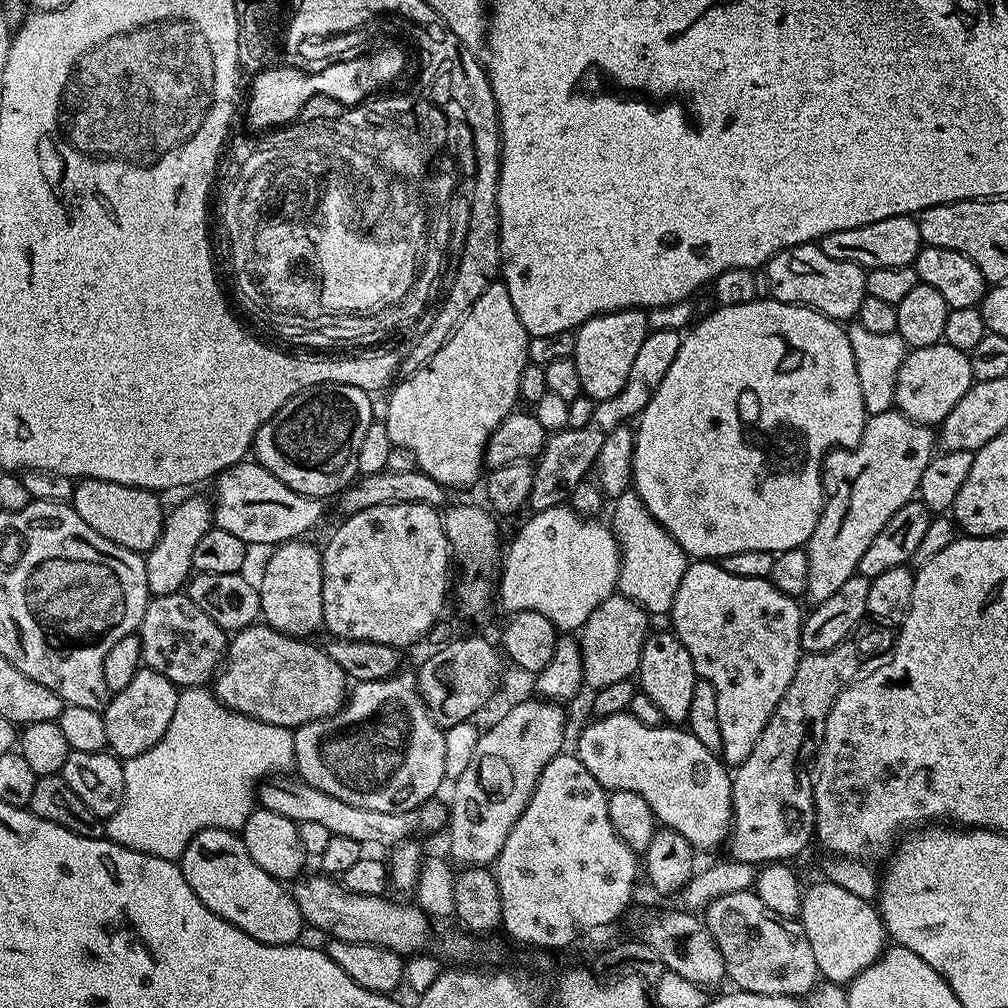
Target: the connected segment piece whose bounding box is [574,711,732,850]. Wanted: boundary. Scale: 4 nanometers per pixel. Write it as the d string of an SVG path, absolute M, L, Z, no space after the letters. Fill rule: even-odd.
M629 711L602 716L593 719L593 721L593 724L588 724L581 730L580 737L576 740L574 752L575 755L579 756L582 766L586 766L586 770L590 770L590 774L594 774L594 778L598 778L598 782L605 790L609 793L630 790L634 794L642 794L642 798L646 798L646 804L650 806L650 810L655 814L657 821L663 827L682 834L682 838L686 838L686 842L690 842L693 849L716 848L719 844L721 847L727 841L728 833L732 830L732 776L723 759L717 753L706 750L706 746L702 746L702 742L698 742L698 738L694 738L694 734L683 727L661 726L655 728L654 726L646 726L642 722L638 722L638 718L634 718Z

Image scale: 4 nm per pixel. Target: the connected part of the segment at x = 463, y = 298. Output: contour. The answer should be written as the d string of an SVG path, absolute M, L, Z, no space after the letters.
M461 47L456 53L460 57L456 68L449 75L452 99L455 106L460 107L464 120L468 123L467 131L473 136L474 174L473 200L470 202L470 222L468 233L464 239L464 248L460 251L460 265L456 277L450 286L451 299L443 303L436 311L432 325L423 329L420 341L412 353L407 353L402 368L405 373L416 372L446 346L446 342L458 330L458 326L466 318L470 306L478 302L478 297L486 290L486 286L497 283L502 272L500 262L500 218L498 204L498 182L500 181L500 163L502 162L502 130L500 129L500 107L494 98L494 90L490 86L487 67L481 57L469 48Z

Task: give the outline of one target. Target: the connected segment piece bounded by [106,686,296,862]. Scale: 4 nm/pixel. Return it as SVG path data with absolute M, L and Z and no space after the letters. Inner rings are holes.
M185 687L174 706L174 718L170 718L166 734L146 754L123 761L124 801L113 816L107 817L107 839L135 852L179 861L190 838L202 830L221 828L239 833L257 807L262 782L287 773L284 771L295 762L293 729L232 712L207 687Z

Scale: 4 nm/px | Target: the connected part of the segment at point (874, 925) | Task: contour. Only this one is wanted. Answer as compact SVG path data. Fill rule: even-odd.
M819 882L803 889L804 897L798 917L800 925L806 930L806 938L810 938L810 950L814 950L816 971L825 981L847 986L853 978L860 974L866 966L879 957L886 948L886 933L880 920L880 913L875 903L858 898L858 894L850 894L850 890L842 890L842 886Z

